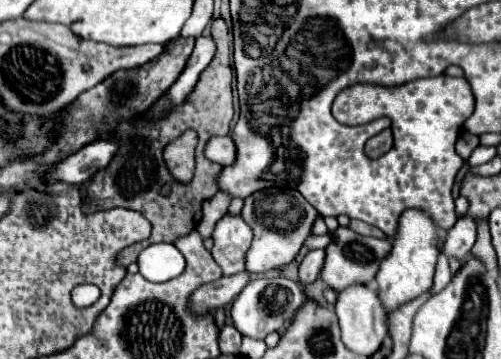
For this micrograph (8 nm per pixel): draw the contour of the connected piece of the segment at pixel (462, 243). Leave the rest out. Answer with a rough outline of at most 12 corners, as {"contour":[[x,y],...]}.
{"contour":[[464,213],[448,229],[444,255],[464,259],[476,241],[476,221]]}

